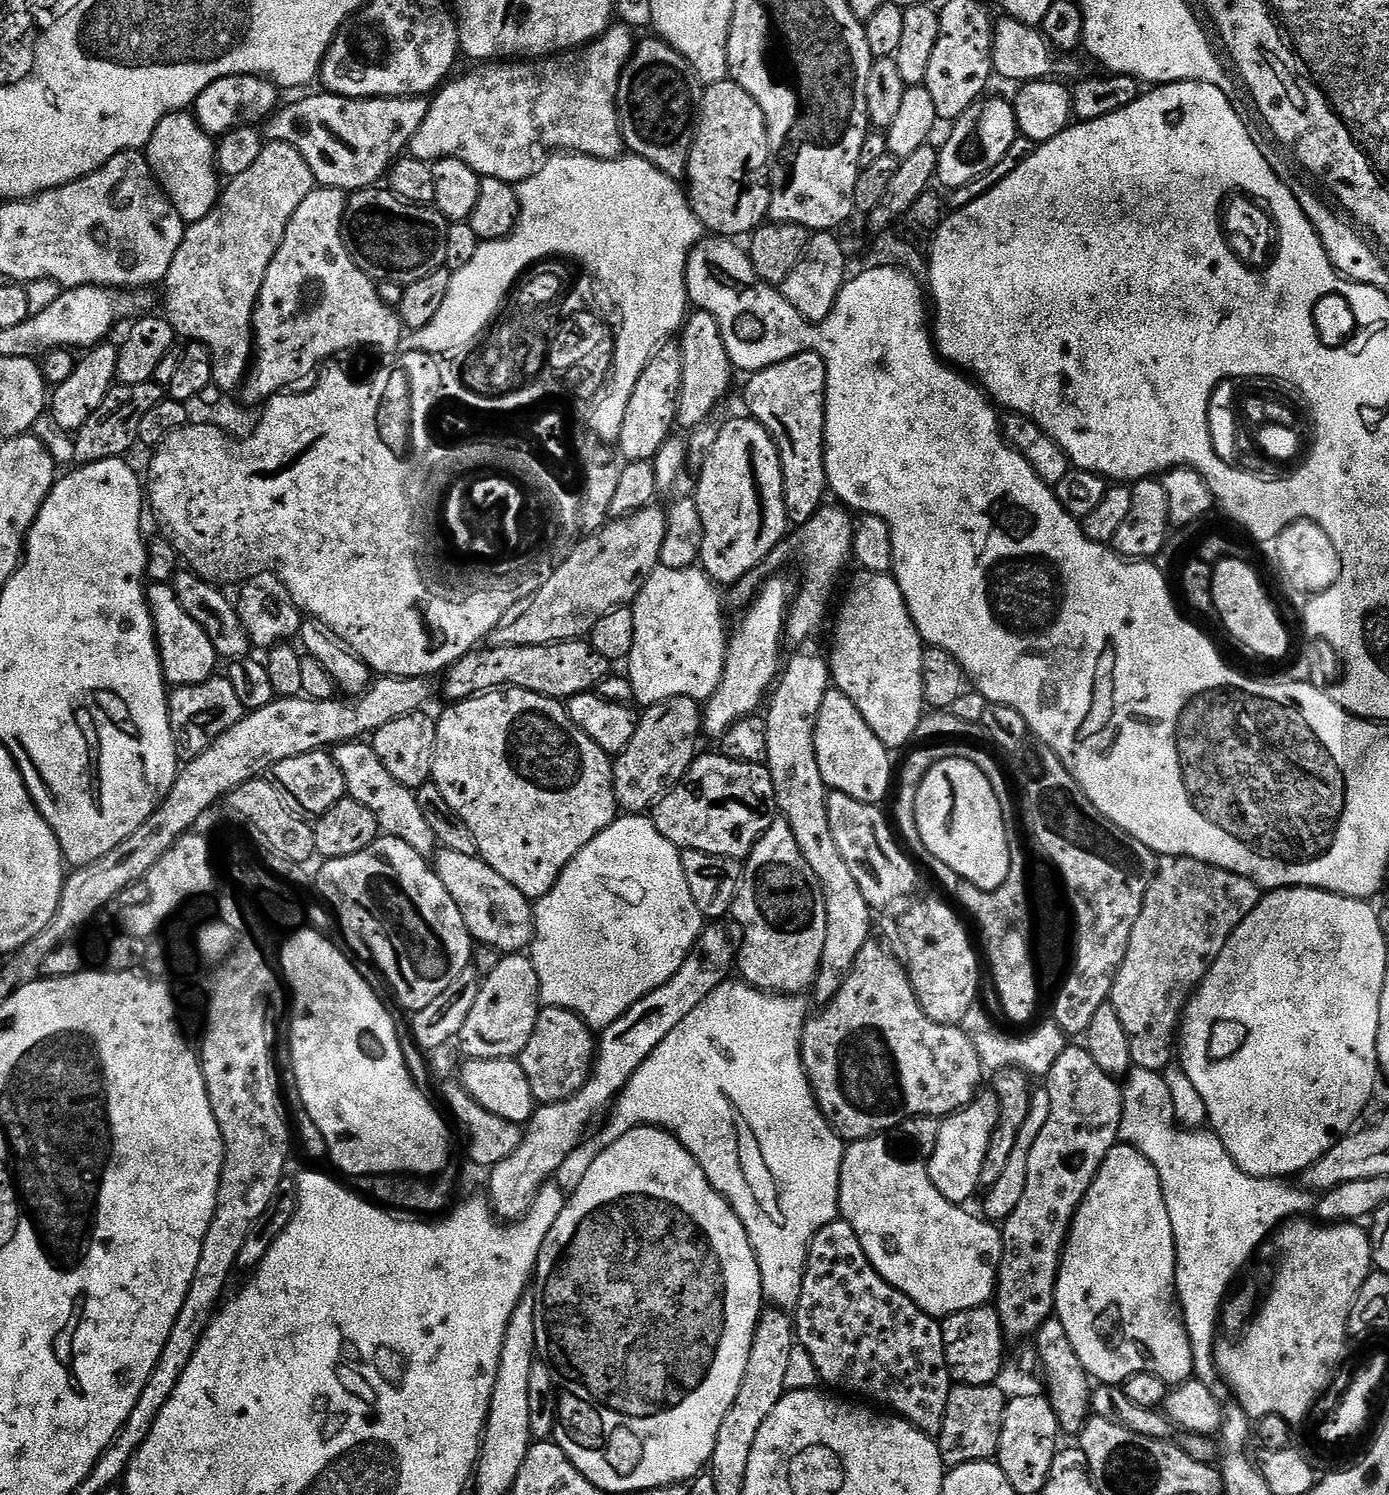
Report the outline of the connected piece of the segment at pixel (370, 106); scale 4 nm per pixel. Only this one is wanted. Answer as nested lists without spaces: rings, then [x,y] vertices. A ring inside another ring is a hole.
[[[321,95],[304,96],[293,104],[285,103],[268,117],[266,136],[269,141],[277,144],[294,146],[294,150],[298,150],[298,154],[306,158],[306,166],[310,166],[319,187],[339,188],[345,194],[373,187],[377,182],[383,181],[388,169],[392,167],[392,161],[411,145],[418,126],[422,126],[428,113],[429,101],[422,96],[355,100],[349,96]]]

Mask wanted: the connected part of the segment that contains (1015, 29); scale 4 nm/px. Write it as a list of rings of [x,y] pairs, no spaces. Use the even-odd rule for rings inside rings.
[[[1001,15],[992,26],[992,70],[997,77],[1013,80],[1016,86],[1023,86],[1035,80],[1046,80],[1059,76],[1066,80],[1079,79],[1084,73],[1081,62],[1075,55],[1059,57],[1053,52],[1048,39],[1040,28],[1024,25],[1006,15]],[[1060,59],[1060,60],[1058,60]]]

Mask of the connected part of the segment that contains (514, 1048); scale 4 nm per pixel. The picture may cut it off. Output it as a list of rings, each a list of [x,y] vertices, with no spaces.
[[[524,954],[505,955],[497,968],[489,976],[483,977],[482,983],[484,985],[472,996],[472,1005],[458,1037],[458,1044],[464,1047],[463,1055],[473,1060],[511,1060],[519,1057],[526,1042],[530,1042],[530,1034],[534,1034],[542,1007],[538,974],[531,959]]]

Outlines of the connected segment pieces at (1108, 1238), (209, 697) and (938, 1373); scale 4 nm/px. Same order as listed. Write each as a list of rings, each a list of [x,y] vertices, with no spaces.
[[[1117,1143],[1115,1148],[1106,1154],[1090,1190],[1084,1196],[1076,1216],[1072,1219],[1072,1227],[1068,1229],[1068,1238],[1064,1241],[1064,1250],[1060,1257],[1060,1273],[1056,1279],[1056,1298],[1054,1316],[1066,1326],[1066,1338],[1070,1338],[1070,1346],[1074,1346],[1074,1354],[1078,1354],[1078,1362],[1088,1371],[1089,1377],[1100,1384],[1123,1385],[1134,1374],[1154,1374],[1163,1384],[1175,1386],[1185,1380],[1193,1379],[1192,1355],[1190,1354],[1190,1338],[1186,1334],[1184,1319],[1180,1316],[1180,1306],[1176,1298],[1176,1247],[1174,1246],[1174,1226],[1170,1226],[1170,1214],[1166,1210],[1166,1198],[1162,1194],[1162,1186],[1158,1178],[1158,1170],[1136,1148],[1129,1144]]]
[[[217,674],[211,680],[194,686],[173,687],[168,698],[168,717],[172,727],[172,737],[176,743],[176,755],[187,762],[198,758],[226,730],[230,730],[246,710],[234,694],[234,686],[223,675]]]
[[[842,1218],[831,1220],[808,1247],[802,1290],[794,1309],[794,1336],[813,1359],[819,1379],[841,1388],[852,1398],[865,1396],[873,1405],[908,1420],[928,1436],[939,1437],[946,1402],[954,1381],[944,1353],[944,1330],[935,1316],[927,1316],[906,1294],[890,1286],[874,1270],[858,1242],[858,1234]]]

